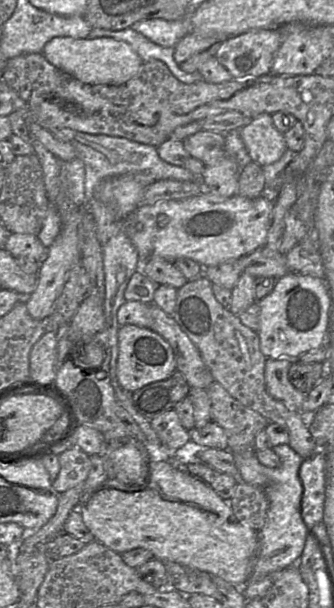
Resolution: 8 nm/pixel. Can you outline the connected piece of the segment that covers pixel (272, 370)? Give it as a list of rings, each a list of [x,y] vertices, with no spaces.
[[[287,358],[267,359],[264,370],[266,389],[271,397],[284,403],[287,408],[303,414],[302,407],[307,395],[297,390],[288,378],[294,361]]]

